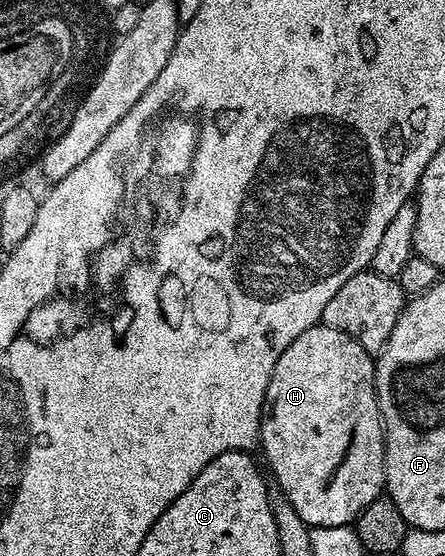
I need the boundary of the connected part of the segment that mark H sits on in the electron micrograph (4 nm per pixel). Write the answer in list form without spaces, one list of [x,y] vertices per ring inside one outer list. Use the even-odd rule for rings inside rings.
[[[320,323],[320,324],[318,324],[318,325],[314,325],[314,326],[313,326],[313,327],[309,327],[309,331],[301,331],[301,335],[297,335],[297,339],[293,339],[293,343],[289,343],[289,347],[285,347],[285,352],[284,352],[284,353],[283,353],[283,354],[281,354],[281,359],[277,359],[277,363],[276,363],[276,364],[275,364],[275,366],[274,366],[274,367],[273,367],[273,375],[272,375],[272,376],[271,376],[271,378],[270,378],[270,379],[269,379],[269,387],[268,387],[268,388],[267,388],[267,390],[266,390],[266,391],[265,391],[265,403],[264,403],[264,404],[263,404],[263,414],[262,414],[262,415],[261,415],[261,427],[260,427],[260,428],[259,428],[259,445],[260,445],[260,446],[261,446],[261,450],[262,450],[262,449],[263,449],[263,457],[264,457],[264,459],[265,459],[265,460],[267,460],[267,465],[268,465],[268,466],[267,466],[267,465],[266,465],[266,468],[267,468],[267,469],[268,469],[268,470],[269,470],[269,473],[270,473],[270,469],[269,469],[269,468],[271,468],[271,473],[272,473],[272,475],[273,475],[273,476],[275,476],[275,481],[276,481],[276,483],[277,483],[277,484],[279,484],[279,485],[276,485],[276,486],[277,486],[277,489],[278,489],[278,492],[281,492],[281,493],[283,493],[283,494],[284,494],[284,495],[286,495],[286,496],[287,496],[287,498],[288,498],[288,499],[289,499],[289,503],[293,503],[293,508],[294,508],[294,509],[295,509],[295,510],[297,510],[297,515],[301,515],[301,519],[302,519],[302,520],[303,520],[303,521],[304,521],[304,523],[306,523],[306,524],[307,524],[307,526],[309,526],[309,527],[314,527],[314,528],[316,528],[316,529],[320,529],[320,528],[321,528],[321,527],[341,527],[341,526],[342,526],[342,525],[351,525],[351,524],[352,524],[352,522],[354,522],[354,520],[355,520],[355,518],[356,518],[356,517],[358,517],[358,515],[359,515],[359,513],[360,513],[360,512],[361,512],[361,511],[365,511],[365,507],[369,507],[369,503],[373,503],[373,502],[374,502],[374,501],[376,501],[376,500],[377,500],[377,498],[378,498],[378,497],[382,497],[382,496],[384,496],[384,493],[385,493],[385,486],[386,486],[386,483],[387,483],[387,476],[386,476],[386,475],[385,475],[385,459],[384,459],[384,458],[383,458],[383,443],[384,443],[384,440],[383,440],[383,418],[382,418],[382,417],[380,417],[380,415],[379,415],[379,400],[378,400],[378,399],[377,399],[377,395],[376,395],[376,394],[375,394],[375,363],[374,363],[374,360],[373,360],[373,357],[372,357],[372,354],[369,354],[369,353],[367,353],[367,352],[366,352],[366,351],[365,351],[365,347],[361,347],[361,343],[357,343],[357,342],[356,342],[356,341],[355,341],[355,340],[353,340],[353,338],[352,338],[352,337],[350,337],[350,336],[349,336],[349,335],[345,335],[345,331],[337,331],[337,330],[336,330],[336,329],[334,329],[334,328],[333,328],[333,327],[329,327],[329,326],[328,326],[328,325],[324,325],[324,324],[322,324],[322,323]]]

